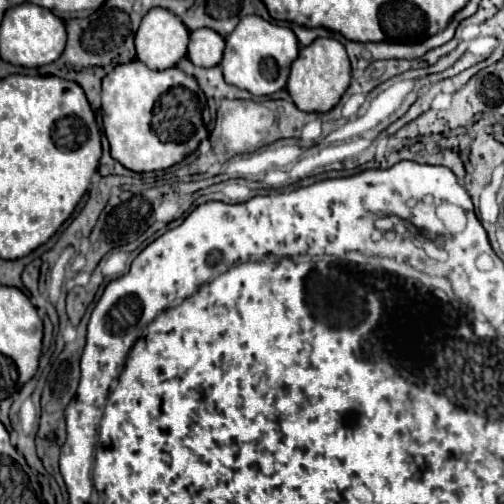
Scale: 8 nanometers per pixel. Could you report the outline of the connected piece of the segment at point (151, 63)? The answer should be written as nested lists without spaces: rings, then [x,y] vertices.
[[[162,7],[150,9],[136,33],[136,57],[150,69],[174,67],[186,57],[188,29],[174,13]]]

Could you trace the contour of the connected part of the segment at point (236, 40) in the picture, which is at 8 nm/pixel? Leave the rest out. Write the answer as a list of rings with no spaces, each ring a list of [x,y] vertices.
[[[250,15],[236,25],[230,37],[226,37],[226,51],[220,69],[230,85],[246,89],[256,97],[264,97],[286,87],[290,65],[296,57],[298,57],[298,39],[292,29],[268,23],[258,15]]]

